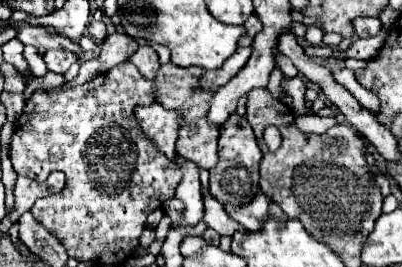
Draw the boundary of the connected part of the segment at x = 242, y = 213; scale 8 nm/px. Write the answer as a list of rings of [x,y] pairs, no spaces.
[[[258,193],[254,197],[252,203],[244,205],[244,207],[232,207],[232,205],[224,205],[228,215],[238,221],[240,225],[244,225],[248,231],[258,231],[264,225],[264,219],[268,217],[268,207],[270,207],[270,199],[264,193]]]

